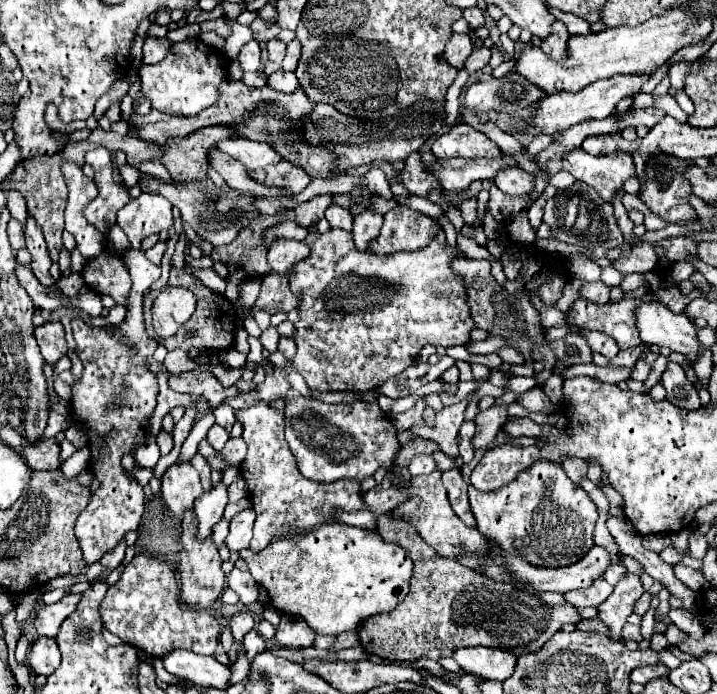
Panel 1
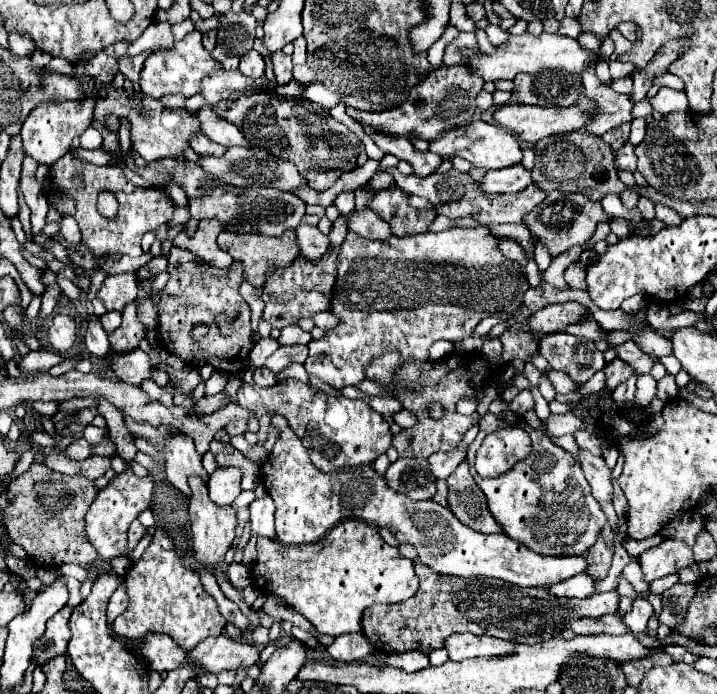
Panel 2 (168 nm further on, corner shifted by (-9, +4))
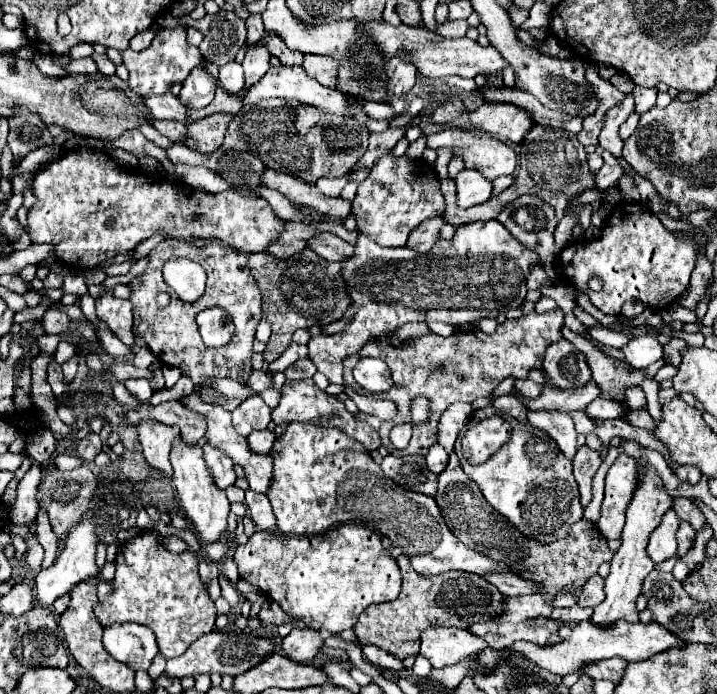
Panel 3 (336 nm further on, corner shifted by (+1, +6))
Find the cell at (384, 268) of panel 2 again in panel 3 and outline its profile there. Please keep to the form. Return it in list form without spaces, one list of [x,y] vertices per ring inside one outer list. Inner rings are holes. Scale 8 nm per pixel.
[[[497,219],[461,225],[451,241],[439,239],[429,253],[413,253],[407,247],[379,247],[361,235],[355,243],[355,257],[341,265],[357,313],[343,331],[307,343],[309,357],[319,373],[337,385],[343,385],[343,359],[359,351],[365,341],[389,335],[409,321],[465,325],[473,319],[495,319],[499,313],[523,305],[531,269],[543,267],[537,253],[525,249]],[[421,303],[461,303],[461,309],[421,311]]]

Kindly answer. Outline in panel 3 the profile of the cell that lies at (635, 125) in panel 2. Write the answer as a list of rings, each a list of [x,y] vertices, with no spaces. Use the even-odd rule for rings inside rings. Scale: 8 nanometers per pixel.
[[[631,113],[629,115],[629,119],[621,125],[621,129],[619,129],[619,135],[621,135],[621,139],[627,139],[633,131],[635,131],[635,127],[637,127],[637,121],[639,121],[639,115],[637,113]]]

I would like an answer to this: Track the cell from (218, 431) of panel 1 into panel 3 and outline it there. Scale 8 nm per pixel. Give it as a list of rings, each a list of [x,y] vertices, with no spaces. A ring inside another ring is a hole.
[[[251,397],[233,411],[233,425],[245,437],[251,435],[253,431],[267,429],[269,421],[271,421],[271,409],[265,405],[261,397]]]

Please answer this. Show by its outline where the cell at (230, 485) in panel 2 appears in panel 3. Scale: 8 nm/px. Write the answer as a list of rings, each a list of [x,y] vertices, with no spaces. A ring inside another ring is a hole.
[[[205,445],[203,451],[205,451],[205,461],[207,461],[207,465],[217,481],[217,487],[227,489],[229,485],[233,485],[237,479],[235,471],[233,471],[233,461],[225,453],[213,449],[211,445]]]

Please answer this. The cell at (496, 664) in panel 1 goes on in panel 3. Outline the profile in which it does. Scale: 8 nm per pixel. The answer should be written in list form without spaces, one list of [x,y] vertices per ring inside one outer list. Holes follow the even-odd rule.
[[[441,627],[441,629],[425,629],[421,633],[419,655],[427,657],[433,667],[447,667],[459,663],[461,659],[485,647],[487,643],[481,637],[471,635],[467,629]]]

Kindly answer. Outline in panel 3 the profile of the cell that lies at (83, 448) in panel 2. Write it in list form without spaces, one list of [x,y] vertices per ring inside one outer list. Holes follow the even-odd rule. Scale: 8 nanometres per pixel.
[[[91,433],[89,437],[77,443],[77,457],[81,457],[85,463],[91,463],[99,451],[101,451],[101,439],[97,433]]]

